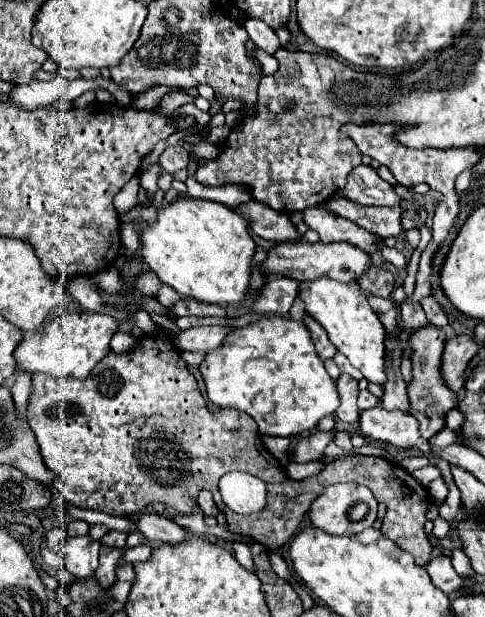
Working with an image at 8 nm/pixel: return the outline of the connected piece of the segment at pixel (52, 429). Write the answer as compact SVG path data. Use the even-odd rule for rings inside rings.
M158 327L152 337L142 339L136 351L130 351L126 355L108 353L86 379L60 379L46 373L32 375L32 393L26 419L36 435L44 463L56 473L58 479L64 481L64 487L58 490L62 501L80 509L102 511L108 515L136 515L146 509L146 505L158 501L172 507L180 515L188 515L194 511L198 491L210 489L214 493L216 507L226 515L230 533L250 537L256 543L264 545L268 551L276 551L294 537L312 501L328 485L352 481L366 485L380 503L388 505L388 513L380 531L400 549L408 551L418 565L428 565L432 559L432 545L424 533L424 523L426 511L432 503L428 489L422 487L410 473L394 463L388 463L382 457L352 455L344 457L344 461L338 459L326 463L318 475L308 477L300 483L288 479L280 463L264 449L254 419L234 409L218 413L208 411L196 377L188 371L188 365L182 361L180 353L172 351L170 345L172 337ZM228 471L248 471L268 485L268 505L264 511L256 515L236 515L224 505L218 491L218 479Z

